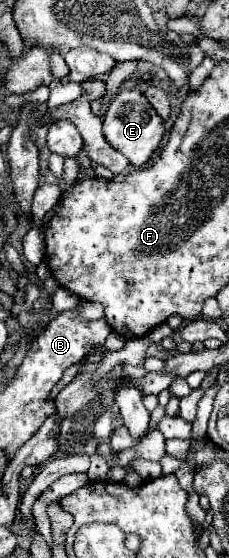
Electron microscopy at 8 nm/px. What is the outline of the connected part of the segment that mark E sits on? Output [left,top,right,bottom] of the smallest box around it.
[104,88,164,166]

